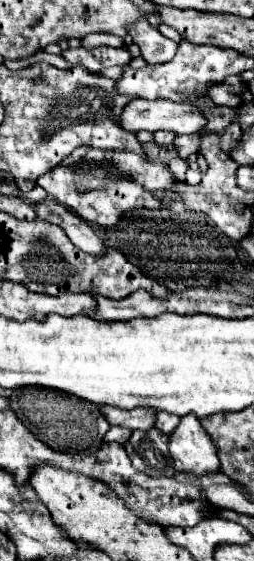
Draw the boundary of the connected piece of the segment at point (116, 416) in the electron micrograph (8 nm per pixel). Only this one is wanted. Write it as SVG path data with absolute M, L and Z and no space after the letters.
M101 407L103 417L109 421L109 425L119 425L127 429L141 429L147 431L153 427L153 415L155 411L149 411L145 407L135 407L129 411L117 411L117 407Z

